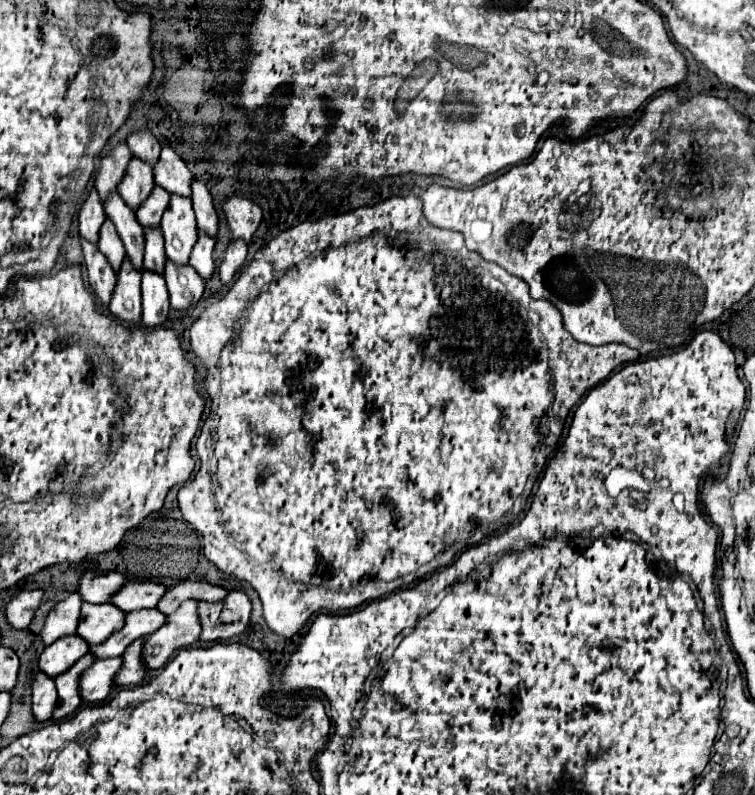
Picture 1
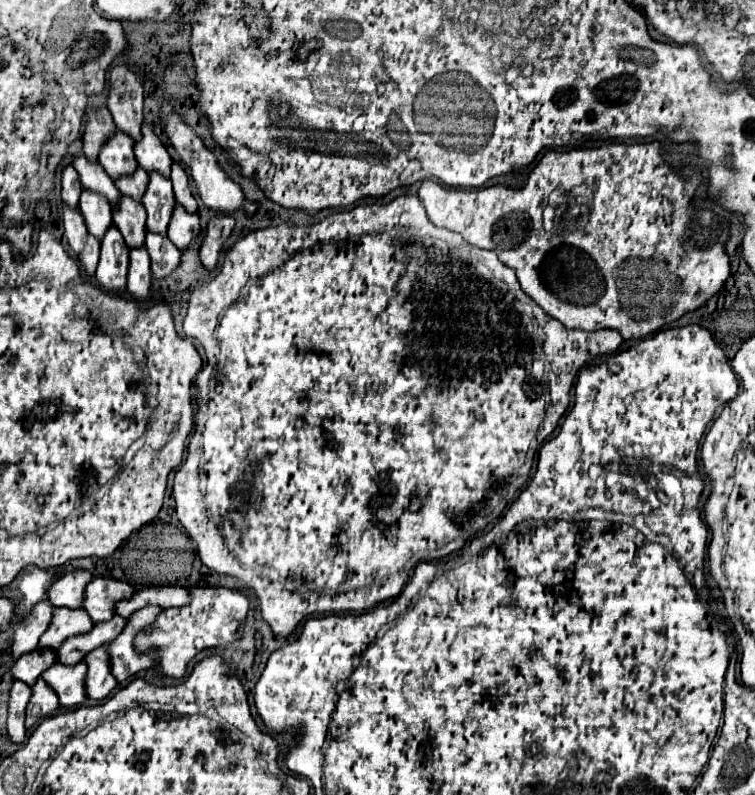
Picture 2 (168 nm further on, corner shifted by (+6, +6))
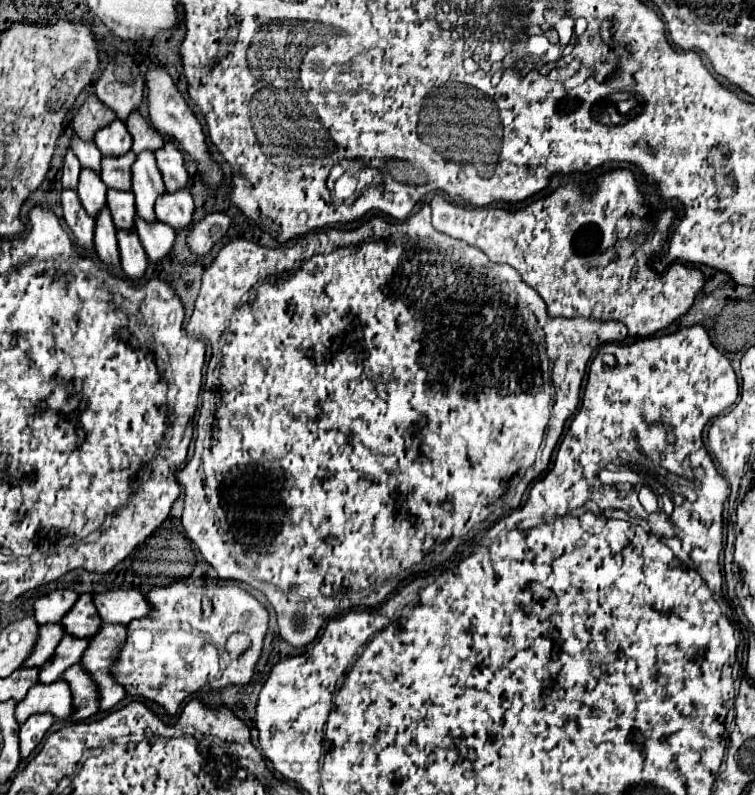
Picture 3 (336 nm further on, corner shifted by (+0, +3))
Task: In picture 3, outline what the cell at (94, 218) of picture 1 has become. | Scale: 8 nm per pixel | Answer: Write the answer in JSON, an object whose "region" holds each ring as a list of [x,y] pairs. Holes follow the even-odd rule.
{"region":[[[67,149],[65,157],[63,157],[63,175],[61,175],[61,183],[65,189],[73,189],[77,185],[77,179],[79,179],[79,171],[81,171],[81,165],[79,165],[79,159],[75,157],[75,153],[71,149]]]}

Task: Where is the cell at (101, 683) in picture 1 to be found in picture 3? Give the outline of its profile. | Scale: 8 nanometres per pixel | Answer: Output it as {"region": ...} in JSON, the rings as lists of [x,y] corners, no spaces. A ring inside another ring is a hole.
{"region":[[[55,681],[51,685],[35,685],[27,697],[15,707],[15,721],[23,725],[35,713],[51,713],[55,719],[65,719],[73,713],[71,691],[67,683]]]}

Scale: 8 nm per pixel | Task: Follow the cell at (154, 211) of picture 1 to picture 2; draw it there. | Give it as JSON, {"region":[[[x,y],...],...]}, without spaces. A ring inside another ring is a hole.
{"region":[[[137,168],[135,174],[131,176],[121,176],[119,180],[115,180],[115,186],[121,190],[123,196],[129,196],[137,202],[141,202],[147,186],[149,186],[149,174],[141,168]]]}

